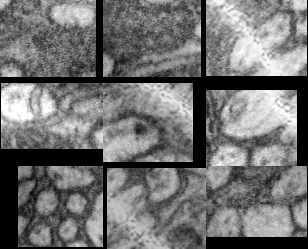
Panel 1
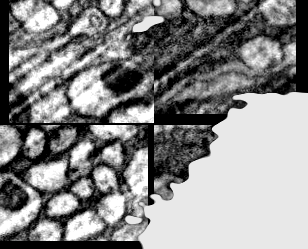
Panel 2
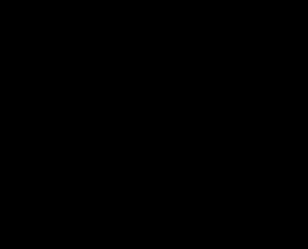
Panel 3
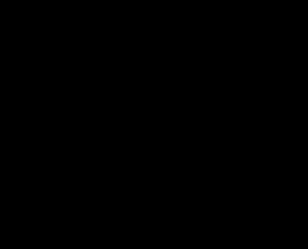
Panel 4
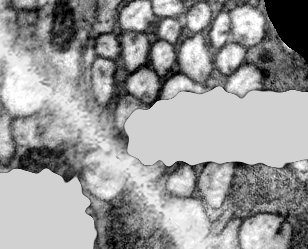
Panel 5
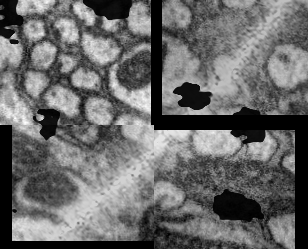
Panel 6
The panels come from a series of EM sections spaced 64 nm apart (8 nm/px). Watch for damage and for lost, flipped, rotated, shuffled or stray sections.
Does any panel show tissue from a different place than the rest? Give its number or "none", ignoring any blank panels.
none

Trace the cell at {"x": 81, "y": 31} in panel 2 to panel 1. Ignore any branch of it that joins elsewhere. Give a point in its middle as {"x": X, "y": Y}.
{"x": 122, "y": 248}

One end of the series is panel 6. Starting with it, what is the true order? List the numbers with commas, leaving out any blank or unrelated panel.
6, 2, 5, 1

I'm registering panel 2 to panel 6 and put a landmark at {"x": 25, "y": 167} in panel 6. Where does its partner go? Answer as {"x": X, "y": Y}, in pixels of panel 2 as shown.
{"x": 153, "y": 56}

